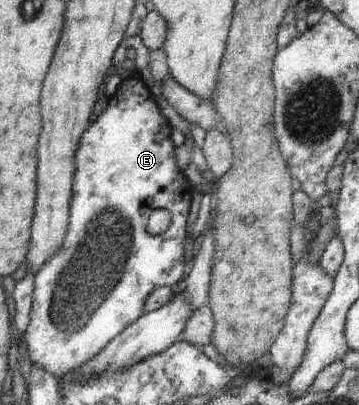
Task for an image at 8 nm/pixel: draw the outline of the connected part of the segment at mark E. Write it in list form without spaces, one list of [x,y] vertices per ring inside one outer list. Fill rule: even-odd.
[[[135,73],[125,78],[118,86],[116,92],[108,100],[108,107],[101,115],[95,119],[94,123],[89,124],[85,133],[81,135],[77,153],[75,153],[75,175],[73,175],[73,189],[71,194],[71,205],[69,214],[69,225],[67,235],[61,249],[49,257],[49,261],[41,266],[34,277],[33,301],[30,313],[30,322],[26,333],[23,335],[27,343],[28,361],[35,367],[41,367],[43,371],[49,371],[58,380],[67,373],[81,367],[85,362],[95,357],[118,333],[121,333],[128,325],[137,321],[145,313],[145,298],[151,295],[153,289],[157,287],[180,287],[182,280],[187,275],[190,265],[185,263],[185,239],[187,239],[187,216],[193,198],[191,183],[185,177],[183,171],[177,167],[175,159],[175,146],[171,141],[172,126],[167,118],[161,115],[158,103],[156,102],[155,91],[152,90],[142,77]],[[143,209],[155,211],[167,211],[171,215],[171,225],[167,227],[165,233],[161,235],[149,235],[145,225],[141,225],[143,219]]]

